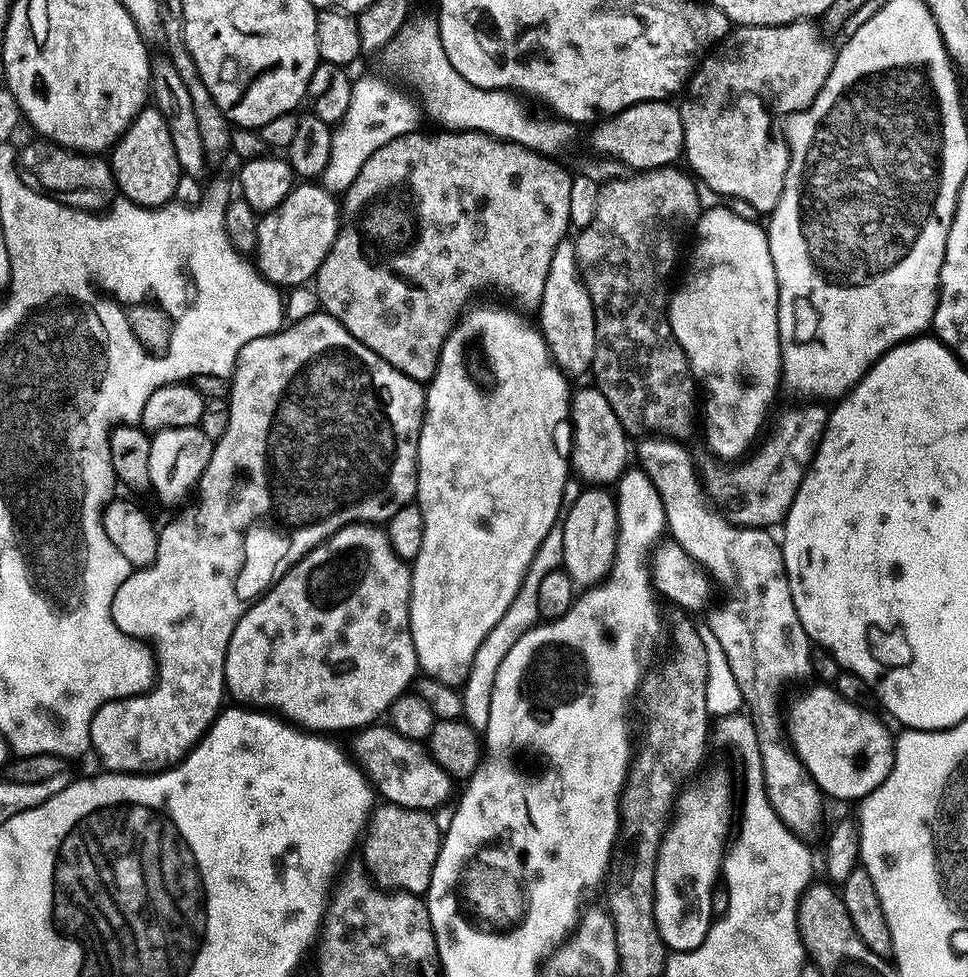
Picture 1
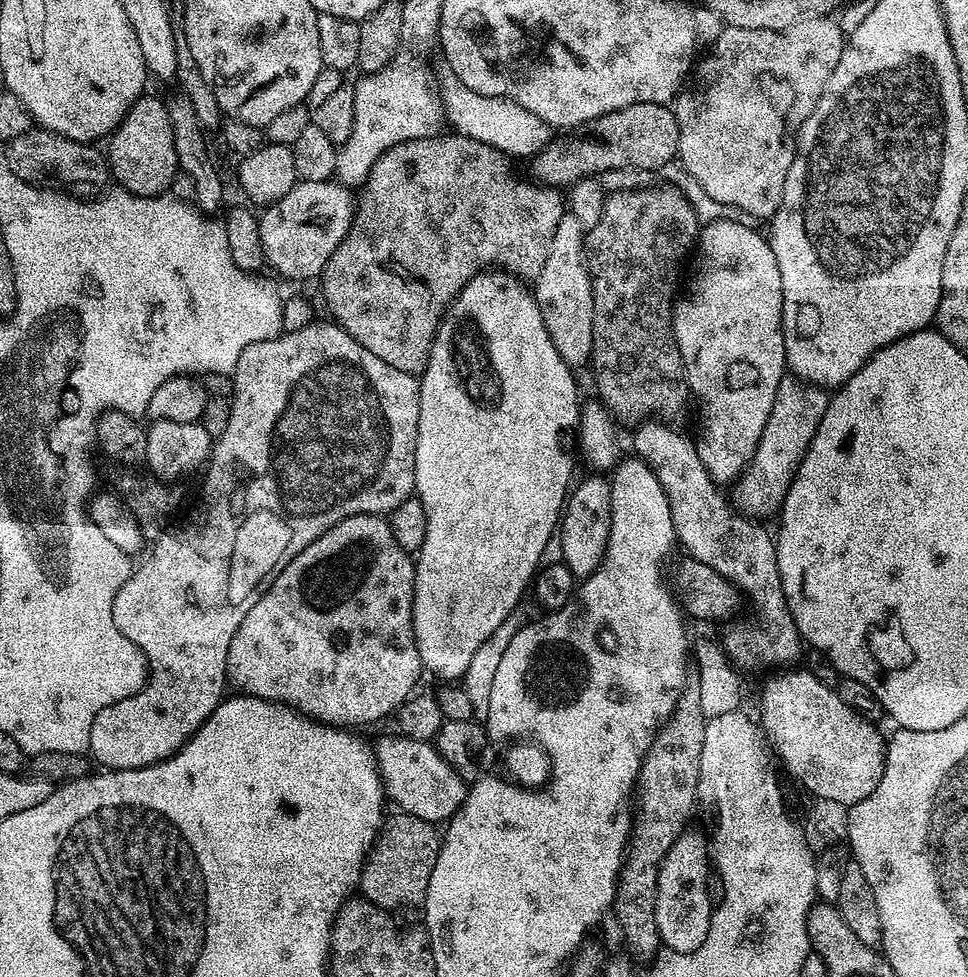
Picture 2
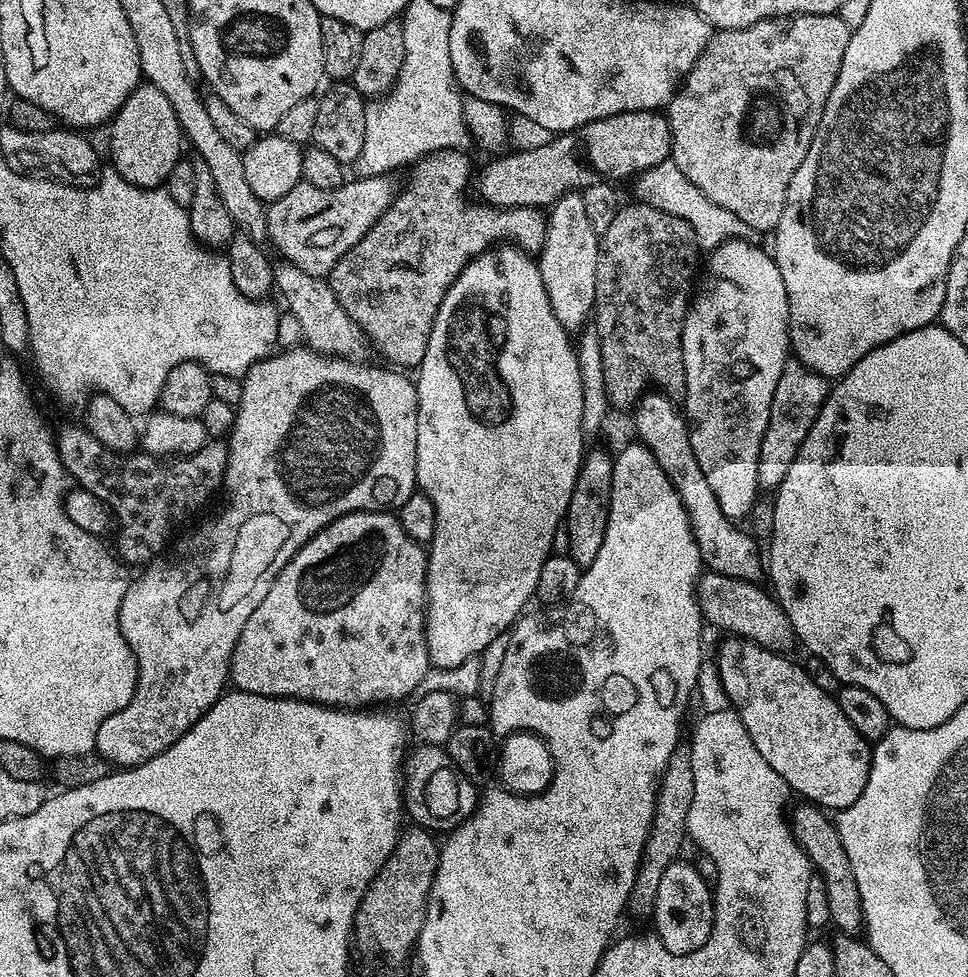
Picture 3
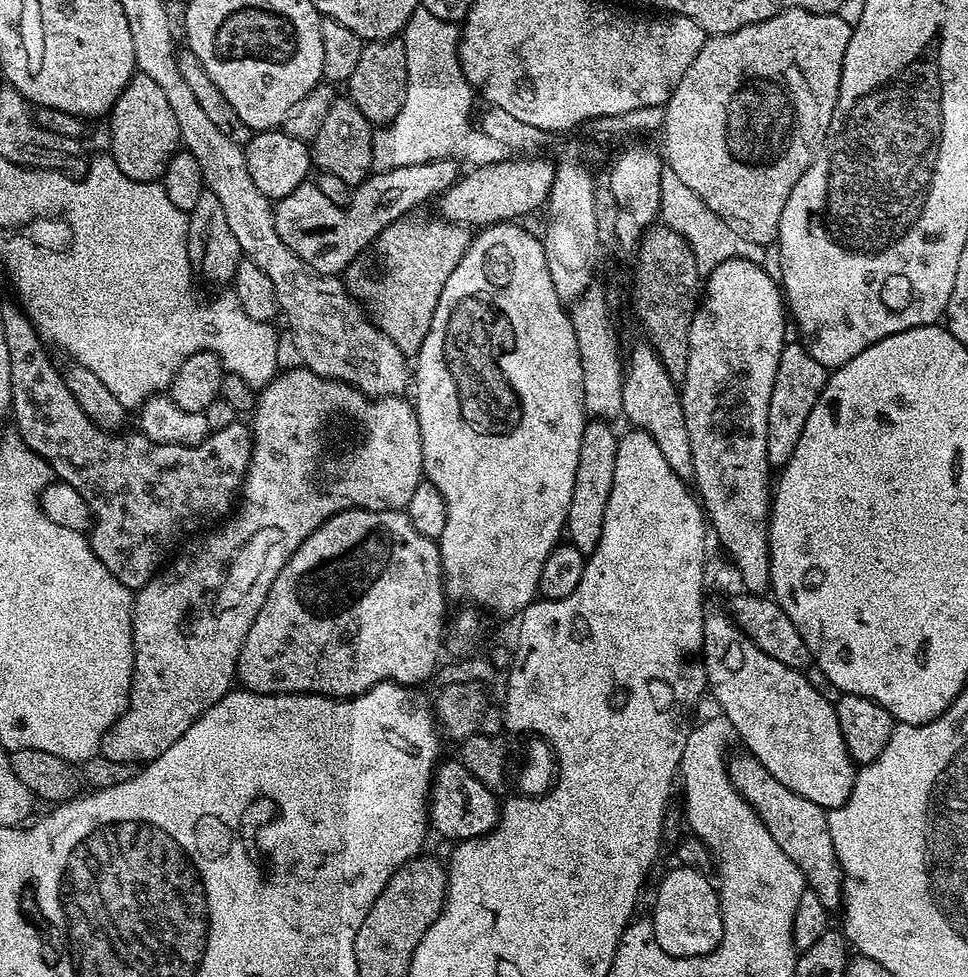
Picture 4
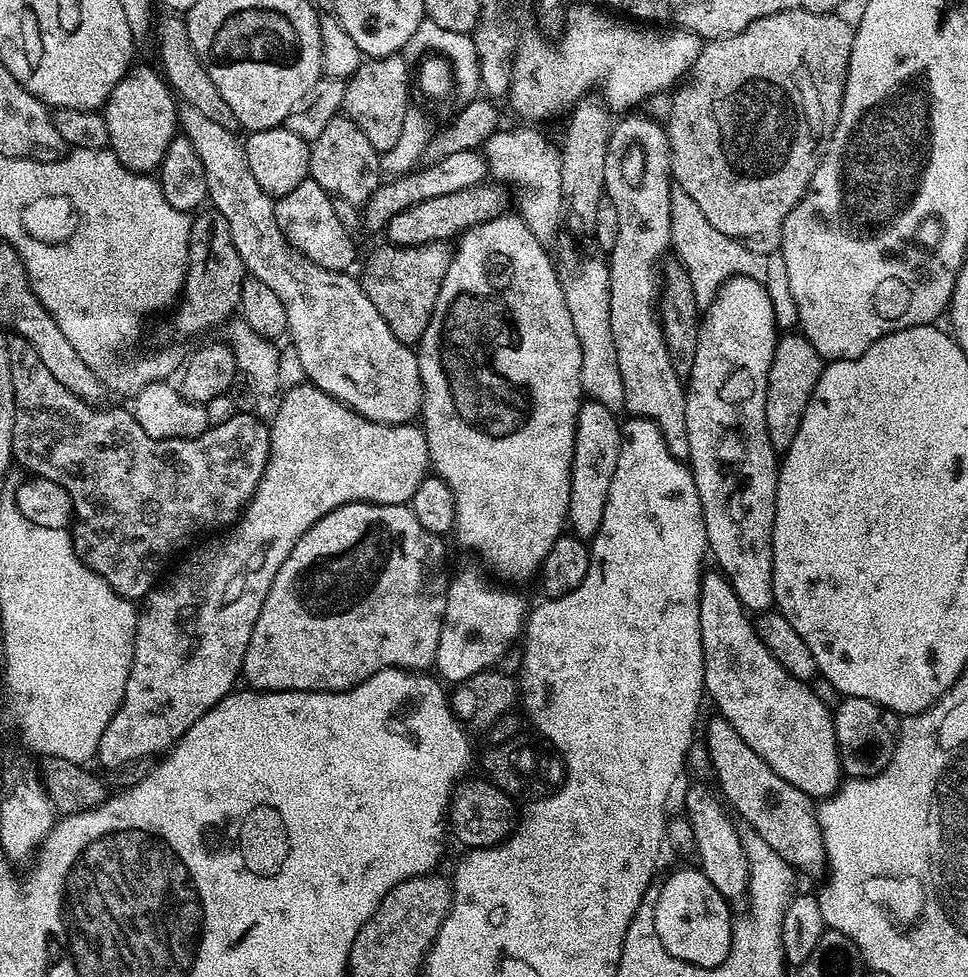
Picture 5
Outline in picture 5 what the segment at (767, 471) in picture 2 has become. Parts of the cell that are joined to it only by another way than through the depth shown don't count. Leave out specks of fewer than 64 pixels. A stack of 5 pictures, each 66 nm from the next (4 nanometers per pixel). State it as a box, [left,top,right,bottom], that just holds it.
[766,331,825,454]

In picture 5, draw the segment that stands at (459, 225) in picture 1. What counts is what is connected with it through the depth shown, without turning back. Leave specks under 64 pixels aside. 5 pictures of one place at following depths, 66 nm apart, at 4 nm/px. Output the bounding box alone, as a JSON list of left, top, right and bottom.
[358,240,453,346]

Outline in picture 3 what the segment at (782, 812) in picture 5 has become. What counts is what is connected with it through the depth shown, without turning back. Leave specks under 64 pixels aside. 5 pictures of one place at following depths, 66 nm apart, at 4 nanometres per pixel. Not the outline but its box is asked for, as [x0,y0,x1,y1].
[790,802,864,937]

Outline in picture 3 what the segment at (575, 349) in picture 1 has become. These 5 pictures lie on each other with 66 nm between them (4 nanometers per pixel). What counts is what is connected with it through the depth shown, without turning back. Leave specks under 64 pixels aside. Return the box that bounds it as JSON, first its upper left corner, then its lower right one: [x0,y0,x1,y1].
[538,191,600,334]

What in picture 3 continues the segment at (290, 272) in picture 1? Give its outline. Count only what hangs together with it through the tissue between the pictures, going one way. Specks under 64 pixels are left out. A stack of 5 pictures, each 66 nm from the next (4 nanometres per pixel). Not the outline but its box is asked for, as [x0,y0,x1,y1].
[267,175,398,277]

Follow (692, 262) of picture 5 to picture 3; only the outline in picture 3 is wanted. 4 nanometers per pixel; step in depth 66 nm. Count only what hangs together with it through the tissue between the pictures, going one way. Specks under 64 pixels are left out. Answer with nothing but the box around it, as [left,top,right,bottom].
[633,158,762,250]

